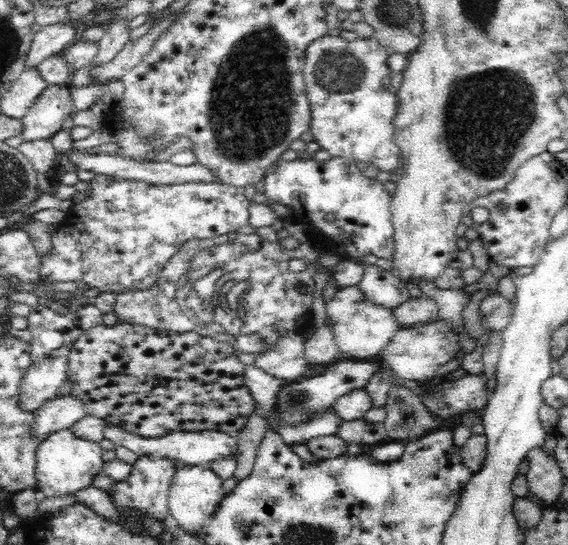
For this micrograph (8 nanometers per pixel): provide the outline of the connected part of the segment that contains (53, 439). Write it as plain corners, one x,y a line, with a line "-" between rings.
70,428
51,432
43,438
36,450
35,480
37,495
42,499
55,496
69,496
93,484
93,478
103,468
103,458
99,443
77,438

